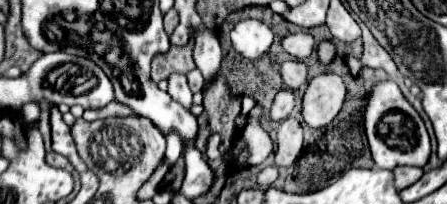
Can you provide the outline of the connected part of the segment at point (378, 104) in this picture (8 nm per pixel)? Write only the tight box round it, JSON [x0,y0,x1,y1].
[363,80,431,170]

